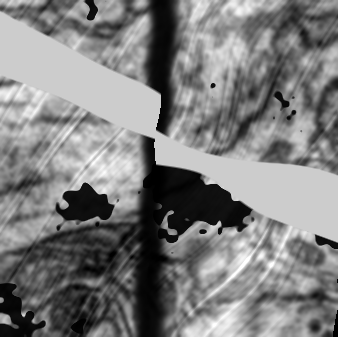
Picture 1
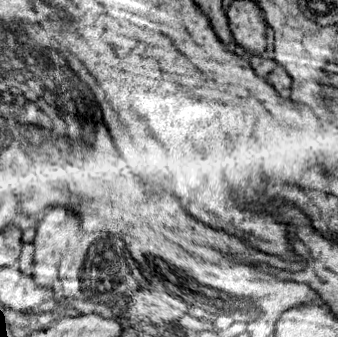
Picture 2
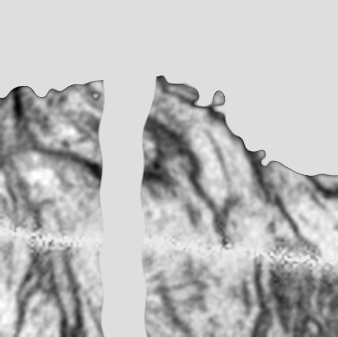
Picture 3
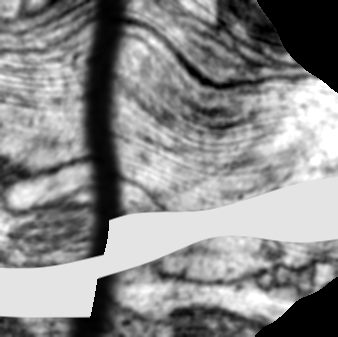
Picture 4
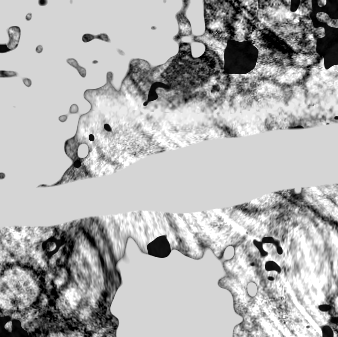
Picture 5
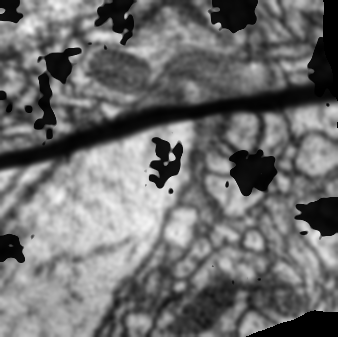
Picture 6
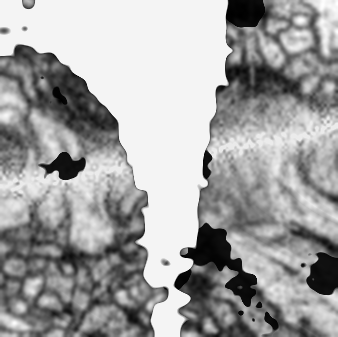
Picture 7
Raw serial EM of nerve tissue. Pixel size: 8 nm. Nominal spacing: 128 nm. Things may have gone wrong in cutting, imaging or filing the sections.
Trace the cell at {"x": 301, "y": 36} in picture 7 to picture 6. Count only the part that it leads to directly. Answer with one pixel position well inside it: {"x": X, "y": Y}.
{"x": 8, "y": 85}

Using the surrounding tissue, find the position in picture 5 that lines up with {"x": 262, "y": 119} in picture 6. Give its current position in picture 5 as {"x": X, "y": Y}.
{"x": 73, "y": 238}

